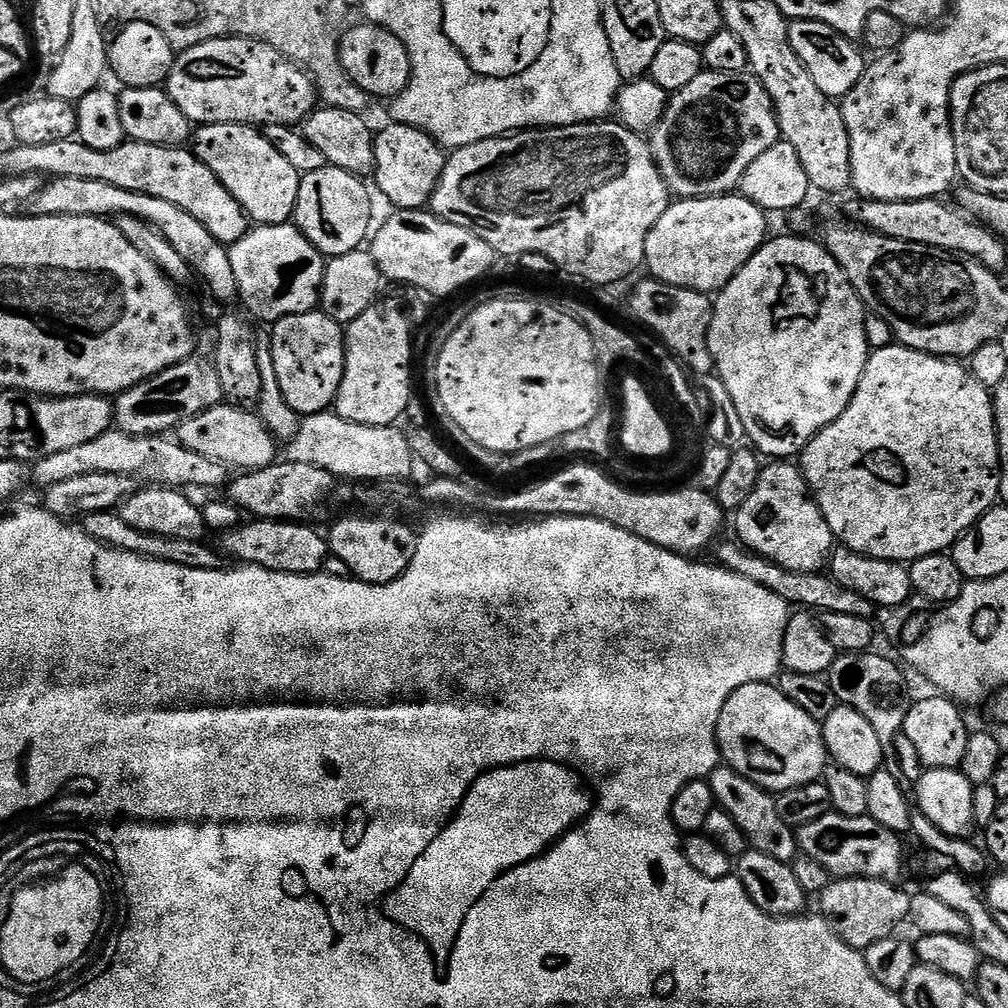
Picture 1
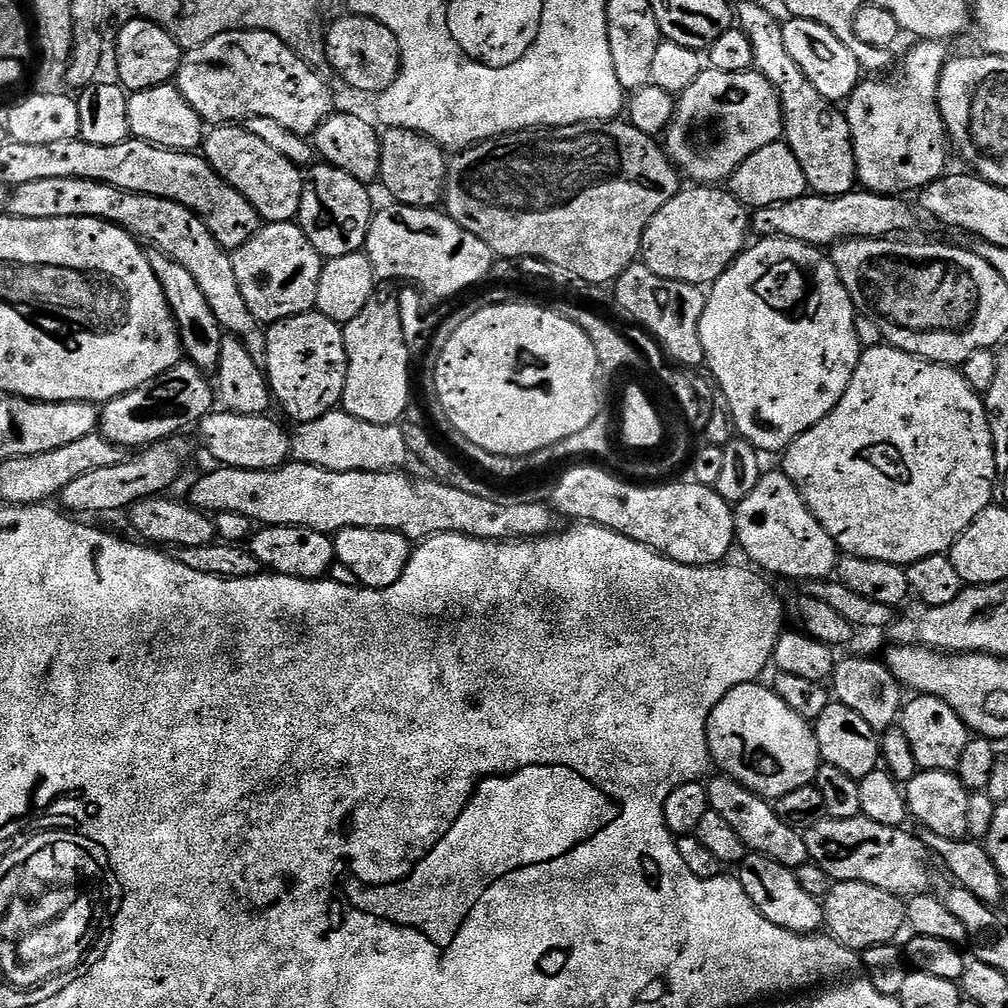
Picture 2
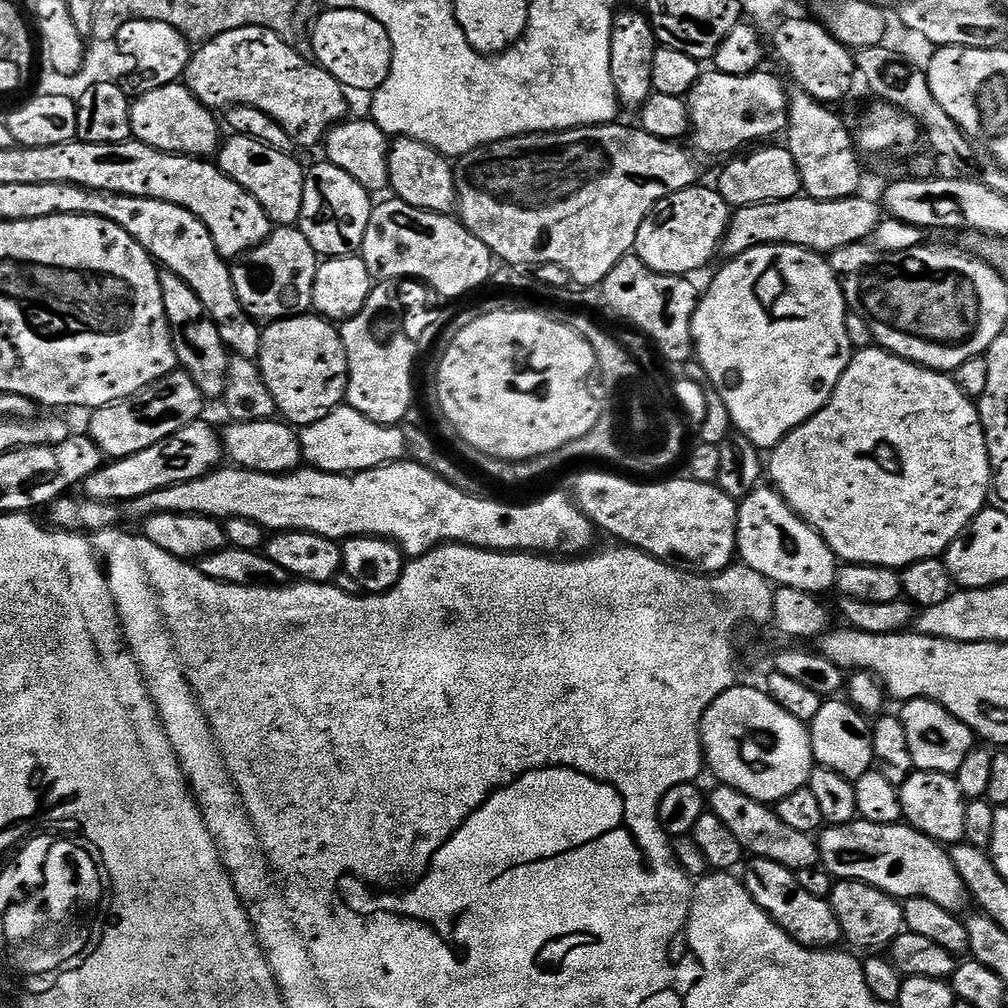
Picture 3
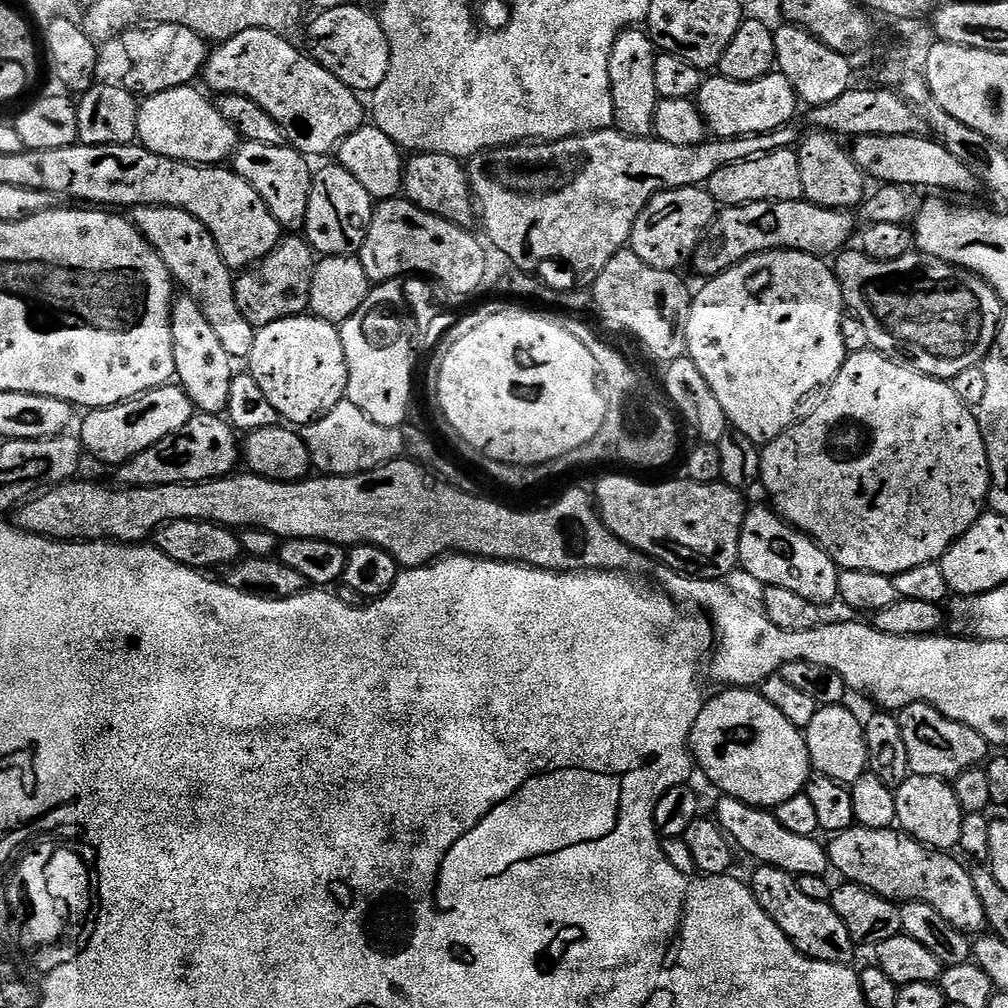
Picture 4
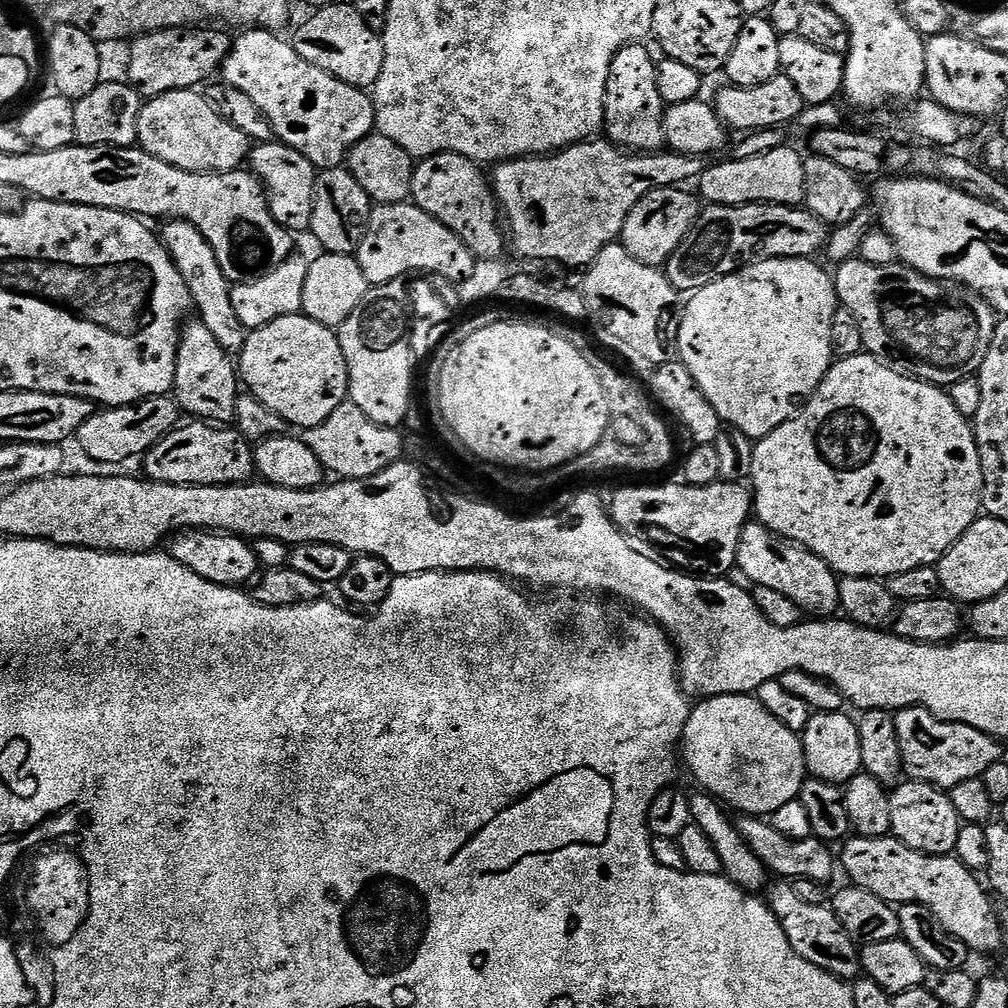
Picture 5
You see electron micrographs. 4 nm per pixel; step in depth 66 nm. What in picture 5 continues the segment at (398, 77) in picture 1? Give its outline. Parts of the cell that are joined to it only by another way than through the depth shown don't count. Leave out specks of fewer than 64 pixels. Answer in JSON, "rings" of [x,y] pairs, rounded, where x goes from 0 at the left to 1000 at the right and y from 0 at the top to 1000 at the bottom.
{"rings":[[[330,2],[322,8],[314,8],[310,17],[288,36],[288,43],[304,62],[315,65],[315,69],[323,69],[331,77],[343,81],[352,87],[368,89],[375,81],[375,73],[379,73],[381,61],[381,42],[378,33],[365,25],[359,14],[351,10],[348,3]]]}

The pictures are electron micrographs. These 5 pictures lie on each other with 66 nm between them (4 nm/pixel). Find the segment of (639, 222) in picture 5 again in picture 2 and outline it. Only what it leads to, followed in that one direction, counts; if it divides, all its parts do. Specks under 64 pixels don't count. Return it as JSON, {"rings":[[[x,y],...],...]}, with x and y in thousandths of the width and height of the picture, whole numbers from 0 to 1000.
{"rings":[[[679,185],[645,216],[635,254],[637,261],[649,268],[653,276],[704,284],[738,249],[742,234],[744,210],[731,194],[714,185]]]}

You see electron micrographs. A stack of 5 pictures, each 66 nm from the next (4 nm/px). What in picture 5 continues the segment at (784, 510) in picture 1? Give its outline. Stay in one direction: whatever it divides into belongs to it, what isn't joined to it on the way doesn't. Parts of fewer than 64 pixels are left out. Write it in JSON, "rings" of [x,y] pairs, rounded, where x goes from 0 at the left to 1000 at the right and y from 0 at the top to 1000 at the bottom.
{"rings":[[[744,518],[736,526],[730,562],[735,563],[741,572],[745,572],[749,581],[773,585],[774,588],[780,589],[780,593],[784,593],[784,597],[792,597],[794,604],[803,612],[821,613],[832,604],[833,575],[824,562],[803,544],[768,530],[756,519]]]}

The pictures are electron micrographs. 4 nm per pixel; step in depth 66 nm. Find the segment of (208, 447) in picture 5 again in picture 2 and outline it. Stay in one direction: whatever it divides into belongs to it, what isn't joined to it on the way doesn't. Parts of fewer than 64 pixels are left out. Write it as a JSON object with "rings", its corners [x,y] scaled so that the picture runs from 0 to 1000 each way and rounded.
{"rings":[[[176,431],[159,437],[140,447],[132,454],[124,454],[117,462],[101,462],[101,466],[89,466],[89,470],[81,470],[81,474],[73,474],[67,482],[61,486],[58,500],[64,509],[75,508],[119,508],[131,503],[137,496],[146,492],[157,492],[166,489],[167,483],[179,472],[179,463],[190,452],[190,444],[187,441],[186,432]]]}

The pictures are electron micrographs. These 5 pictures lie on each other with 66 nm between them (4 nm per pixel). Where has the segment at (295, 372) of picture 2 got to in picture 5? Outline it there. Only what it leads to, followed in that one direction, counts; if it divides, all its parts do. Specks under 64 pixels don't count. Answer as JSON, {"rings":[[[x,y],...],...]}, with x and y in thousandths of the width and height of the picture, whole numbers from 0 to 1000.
{"rings":[[[301,312],[249,326],[236,352],[236,373],[260,403],[272,407],[295,427],[323,419],[346,396],[345,364],[336,332]]]}

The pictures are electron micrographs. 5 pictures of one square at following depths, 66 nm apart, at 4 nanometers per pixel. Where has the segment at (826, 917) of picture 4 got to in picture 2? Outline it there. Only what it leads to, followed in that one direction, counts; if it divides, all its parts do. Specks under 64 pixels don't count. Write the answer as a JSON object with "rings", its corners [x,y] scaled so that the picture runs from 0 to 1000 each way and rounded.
{"rings":[[[743,846],[732,859],[732,865],[732,872],[741,889],[748,895],[756,911],[768,915],[768,919],[776,919],[780,923],[795,927],[810,927],[818,920],[816,896],[796,883],[787,862],[755,847]]]}

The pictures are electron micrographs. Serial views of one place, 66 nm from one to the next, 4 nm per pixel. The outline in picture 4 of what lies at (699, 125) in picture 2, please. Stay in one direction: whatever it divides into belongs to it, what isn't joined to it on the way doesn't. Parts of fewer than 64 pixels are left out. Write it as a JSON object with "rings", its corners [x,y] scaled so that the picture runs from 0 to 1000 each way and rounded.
{"rings":[[[767,69],[748,81],[728,81],[713,73],[706,74],[694,84],[692,106],[701,130],[707,136],[723,139],[729,135],[751,135],[772,129],[791,118],[790,90],[773,69]]]}

